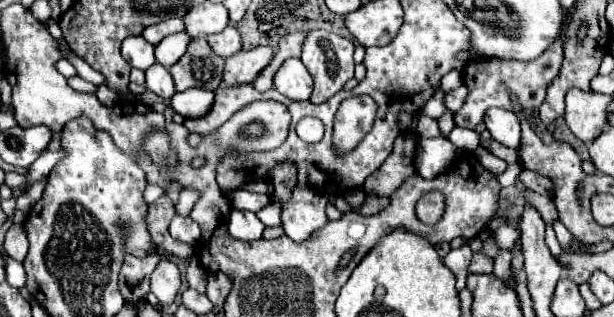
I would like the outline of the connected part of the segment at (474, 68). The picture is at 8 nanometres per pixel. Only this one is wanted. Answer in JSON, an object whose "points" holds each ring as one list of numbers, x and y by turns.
{"points":[[561,36,555,38,553,46,541,54,541,58,535,58,533,62,513,62,513,60,503,60,503,58,475,58,469,60,463,68,463,84,469,88,467,100,459,112,453,114,455,126,461,128,475,128,479,122,485,118,485,110,489,108,507,108,515,110,511,96,517,98,521,110,535,110,541,106,545,100,545,90,553,82,553,78,559,74,559,66,563,60,563,46,561,46]]}

